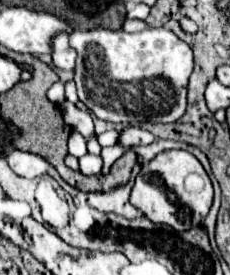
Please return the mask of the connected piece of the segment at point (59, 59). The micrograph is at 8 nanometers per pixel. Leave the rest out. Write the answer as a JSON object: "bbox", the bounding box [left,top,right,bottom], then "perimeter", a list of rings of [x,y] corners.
{"bbox":[52,33,76,71],"perimeter":[[[58,33],[52,39],[52,61],[54,61],[54,67],[58,67],[58,69],[68,69],[68,71],[74,69],[76,53],[68,45],[68,35],[66,33]]]}

